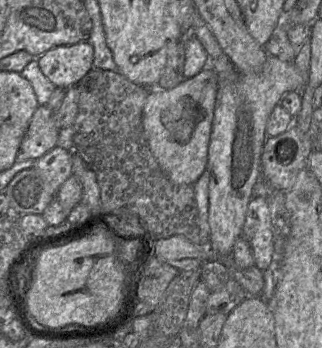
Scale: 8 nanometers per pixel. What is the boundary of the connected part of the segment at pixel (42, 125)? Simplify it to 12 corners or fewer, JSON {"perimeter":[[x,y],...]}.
{"perimeter":[[39,105],[16,161],[37,160],[56,147],[54,111]]}

